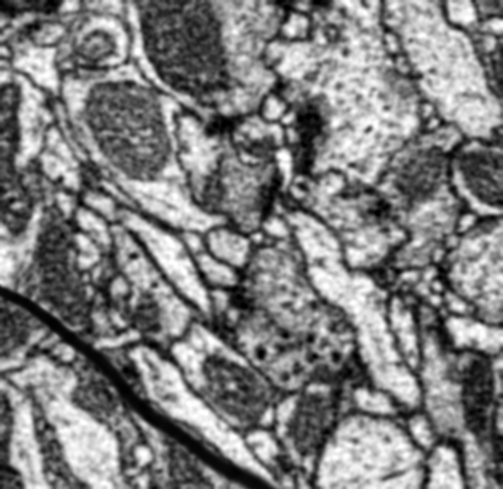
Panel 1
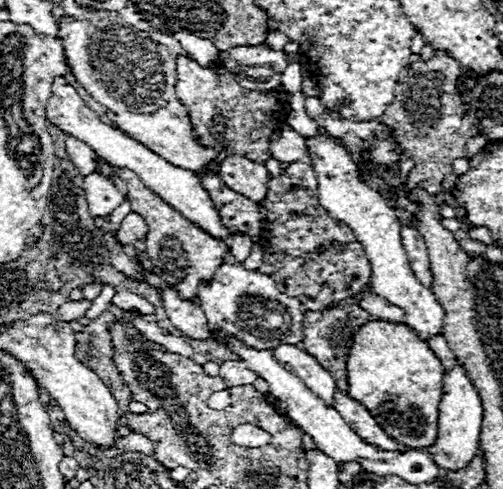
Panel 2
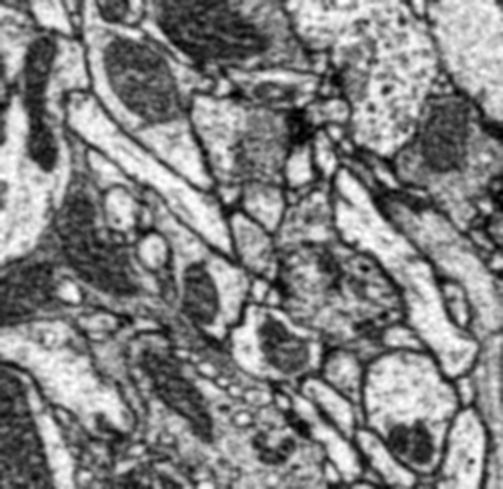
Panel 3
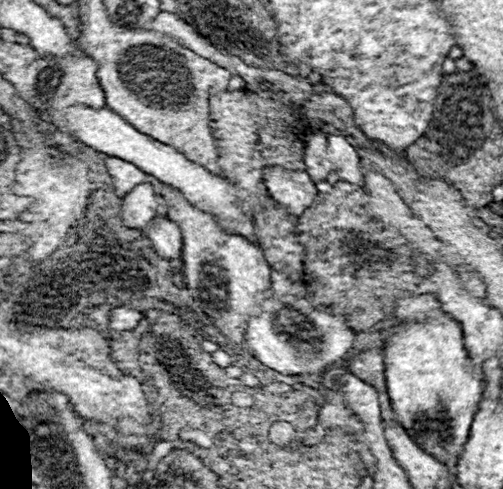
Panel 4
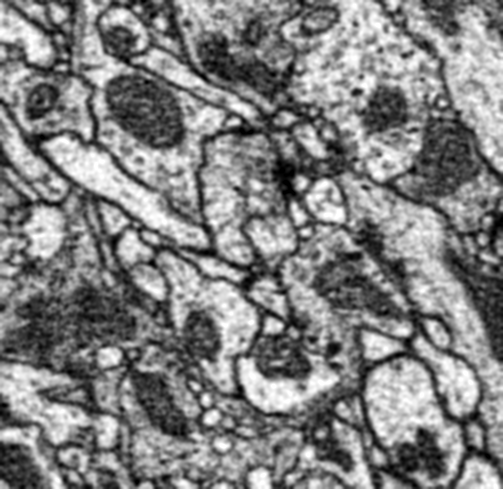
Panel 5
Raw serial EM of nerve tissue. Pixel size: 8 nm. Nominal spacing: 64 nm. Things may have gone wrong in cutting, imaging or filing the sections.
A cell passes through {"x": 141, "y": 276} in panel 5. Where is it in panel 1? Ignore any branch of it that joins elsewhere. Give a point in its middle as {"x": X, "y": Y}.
{"x": 118, "y": 288}

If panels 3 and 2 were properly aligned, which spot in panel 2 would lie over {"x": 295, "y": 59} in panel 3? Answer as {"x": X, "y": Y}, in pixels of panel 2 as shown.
{"x": 260, "y": 39}

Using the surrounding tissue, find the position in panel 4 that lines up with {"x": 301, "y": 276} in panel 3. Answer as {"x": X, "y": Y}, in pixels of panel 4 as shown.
{"x": 329, "y": 261}

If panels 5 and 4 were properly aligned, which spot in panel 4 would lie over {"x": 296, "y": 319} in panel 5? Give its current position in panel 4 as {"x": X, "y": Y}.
{"x": 309, "y": 284}

